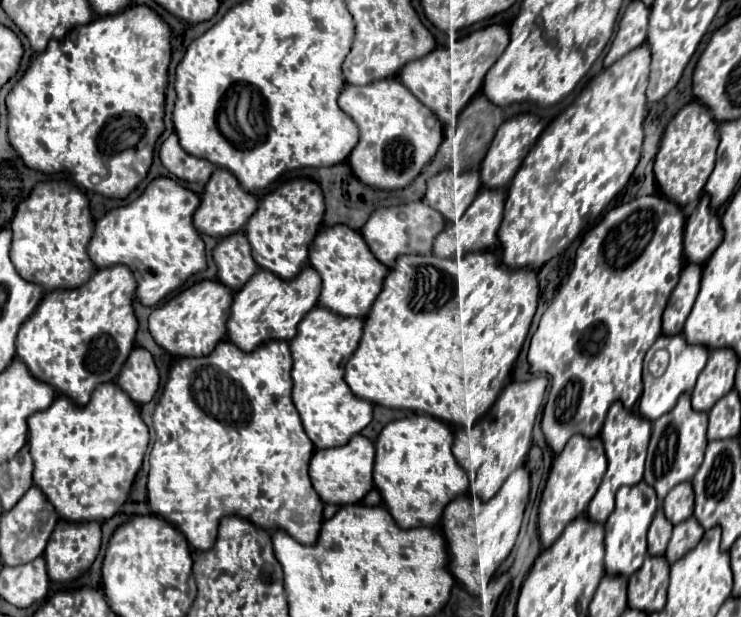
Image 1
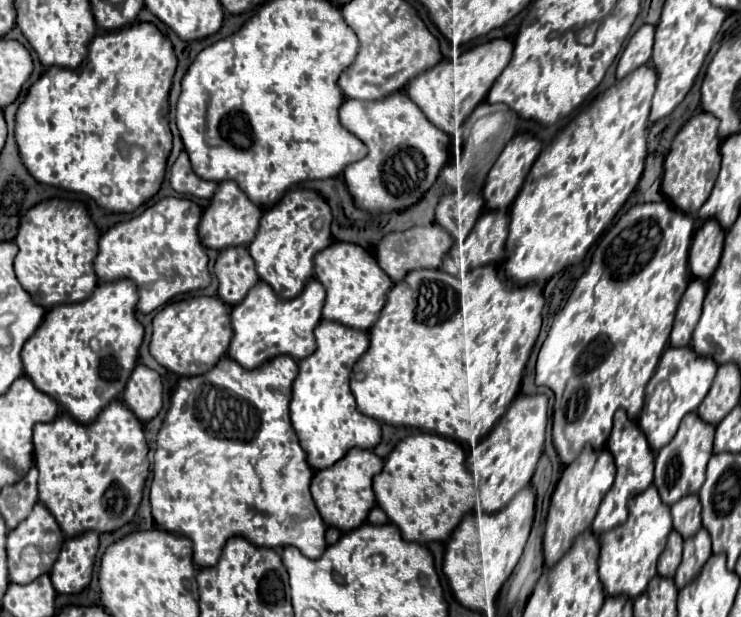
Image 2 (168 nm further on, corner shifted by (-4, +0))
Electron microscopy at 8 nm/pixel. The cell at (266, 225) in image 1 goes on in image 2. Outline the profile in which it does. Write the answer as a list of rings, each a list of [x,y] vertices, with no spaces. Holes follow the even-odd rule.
[[[292,189],[288,191],[282,201],[270,207],[262,219],[256,239],[250,243],[248,251],[256,261],[256,271],[262,281],[266,281],[280,299],[294,299],[302,293],[304,285],[312,279],[314,273],[314,257],[322,249],[330,245],[330,223],[332,211],[322,195],[310,189]],[[322,217],[324,227],[316,231],[312,223]]]

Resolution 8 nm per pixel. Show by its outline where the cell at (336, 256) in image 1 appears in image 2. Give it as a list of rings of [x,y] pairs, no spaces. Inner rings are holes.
[[[334,241],[314,259],[314,277],[326,289],[326,301],[322,309],[322,319],[336,321],[340,325],[368,331],[376,323],[380,309],[384,307],[386,293],[392,289],[390,277],[378,267],[376,259],[364,251],[360,245]]]

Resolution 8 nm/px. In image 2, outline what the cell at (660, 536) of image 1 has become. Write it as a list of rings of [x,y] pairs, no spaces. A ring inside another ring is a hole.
[[[672,531],[668,537],[668,545],[664,549],[664,553],[660,555],[658,561],[658,575],[660,577],[674,577],[676,575],[676,565],[680,565],[680,553],[682,553],[682,543],[684,539],[680,537],[680,533]]]

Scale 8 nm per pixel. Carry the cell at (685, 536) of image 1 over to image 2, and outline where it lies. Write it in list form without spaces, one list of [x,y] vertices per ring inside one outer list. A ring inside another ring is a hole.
[[[700,529],[694,537],[684,541],[684,557],[682,557],[682,563],[674,577],[678,589],[692,583],[700,575],[700,571],[706,565],[706,561],[710,559],[710,555],[712,555],[710,535],[706,529]]]

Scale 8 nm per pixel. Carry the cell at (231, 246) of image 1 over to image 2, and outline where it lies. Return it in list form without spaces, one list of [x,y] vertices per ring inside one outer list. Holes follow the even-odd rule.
[[[228,247],[220,251],[214,273],[218,277],[218,299],[226,305],[238,305],[246,293],[260,281],[254,259],[246,247]]]

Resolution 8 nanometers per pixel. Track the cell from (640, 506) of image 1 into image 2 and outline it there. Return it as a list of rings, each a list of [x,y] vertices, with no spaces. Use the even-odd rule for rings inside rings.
[[[650,485],[644,493],[630,499],[628,509],[630,515],[624,525],[614,527],[604,535],[600,535],[598,571],[604,593],[608,597],[626,595],[630,599],[636,599],[646,591],[650,579],[656,577],[658,557],[664,551],[668,533],[672,531],[672,515],[670,515],[670,507],[662,503],[658,489],[654,485]]]

